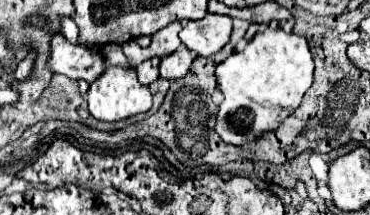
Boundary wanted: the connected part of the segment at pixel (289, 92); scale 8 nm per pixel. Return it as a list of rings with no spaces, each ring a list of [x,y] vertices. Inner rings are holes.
[[[268,27],[262,33],[256,33],[244,51],[234,51],[228,59],[224,59],[216,67],[218,77],[218,89],[224,93],[224,101],[218,105],[218,117],[216,117],[216,133],[232,145],[244,145],[264,131],[276,129],[288,115],[296,111],[300,105],[304,93],[312,85],[312,73],[314,73],[314,59],[310,53],[310,45],[306,37],[292,33],[286,33],[282,27]]]

